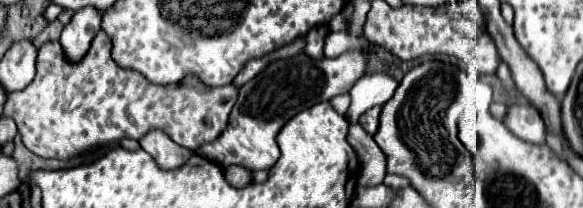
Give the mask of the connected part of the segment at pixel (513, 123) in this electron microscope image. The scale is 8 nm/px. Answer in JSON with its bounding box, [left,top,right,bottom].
[505,106,545,144]

